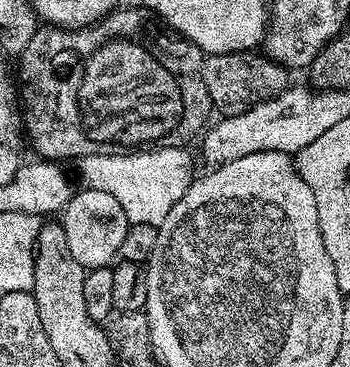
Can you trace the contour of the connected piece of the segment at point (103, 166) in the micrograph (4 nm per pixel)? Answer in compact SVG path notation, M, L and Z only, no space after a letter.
M167 147L148 151L102 151L80 158L81 185L86 189L107 191L123 207L130 225L147 223L161 226L171 215L171 207L183 199L187 187L195 179L193 161L188 148Z

